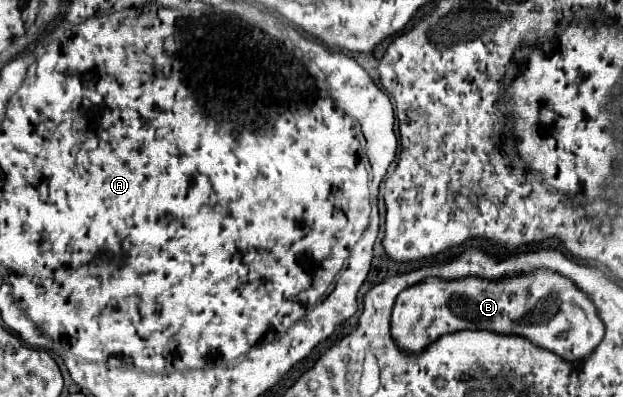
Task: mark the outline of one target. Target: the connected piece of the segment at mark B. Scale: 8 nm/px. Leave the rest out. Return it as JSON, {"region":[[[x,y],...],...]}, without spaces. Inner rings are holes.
{"region":[[[551,270],[509,276],[499,282],[481,278],[441,282],[429,278],[397,296],[391,314],[391,336],[401,352],[423,352],[443,334],[461,330],[489,330],[521,336],[569,362],[581,362],[591,356],[605,336],[603,322],[597,318],[593,302],[571,280]]]}

